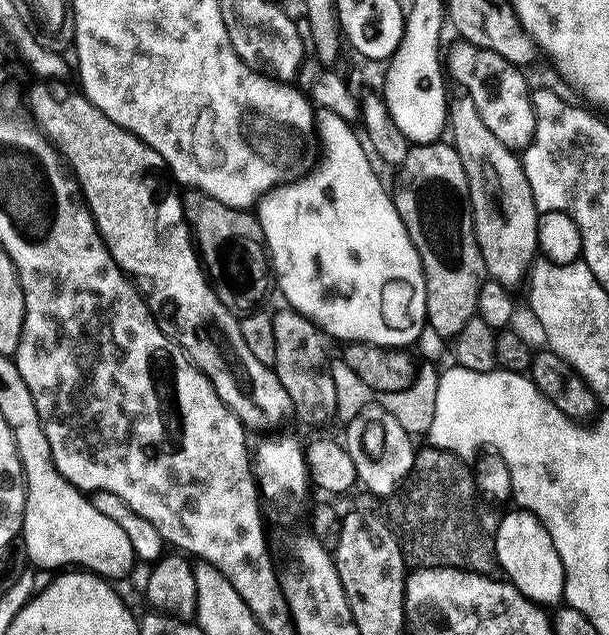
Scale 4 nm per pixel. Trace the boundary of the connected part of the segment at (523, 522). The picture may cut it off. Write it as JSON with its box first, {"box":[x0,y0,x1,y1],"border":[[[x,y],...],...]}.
{"box":[497,509,565,605],"border":[[[524,509],[502,514],[497,524],[497,567],[505,570],[504,578],[538,605],[557,605],[565,594],[565,570],[559,553],[545,526]]]}

